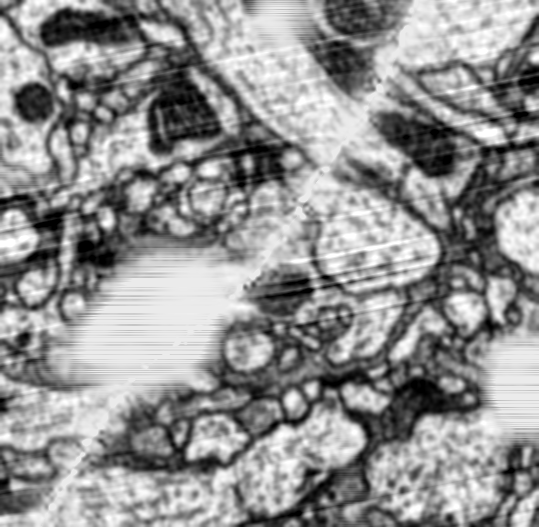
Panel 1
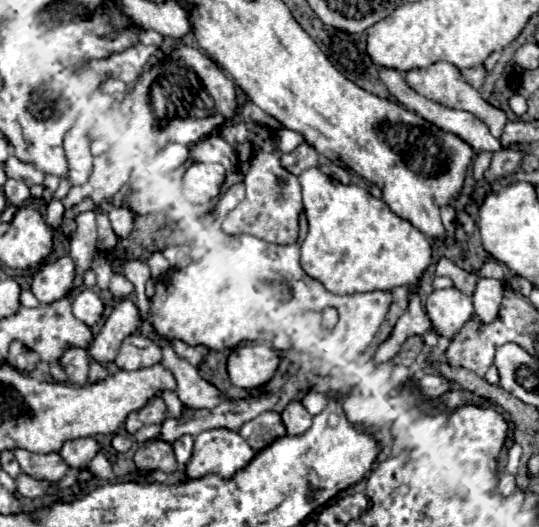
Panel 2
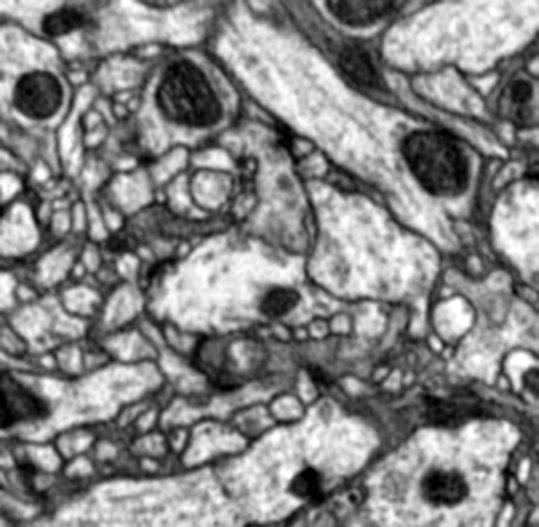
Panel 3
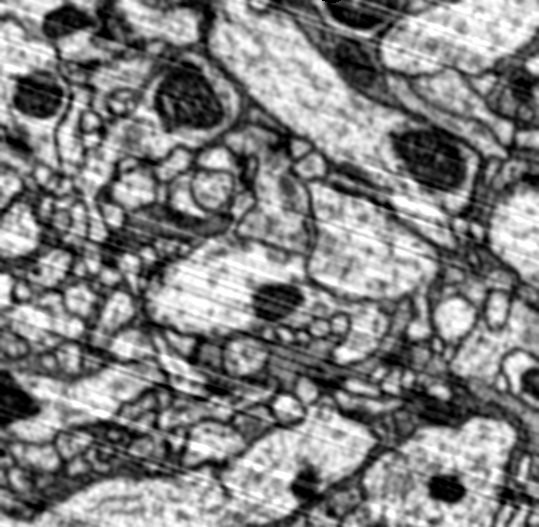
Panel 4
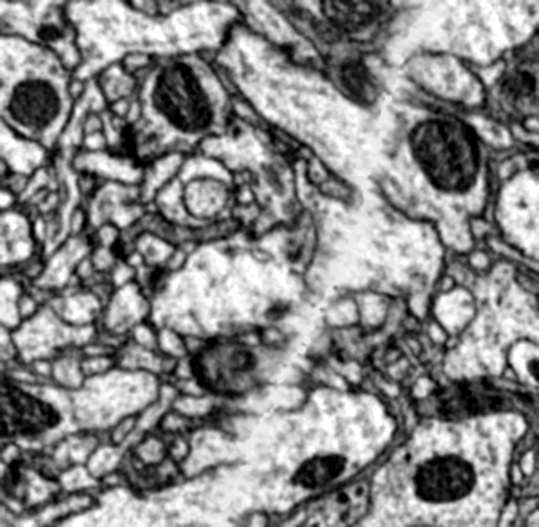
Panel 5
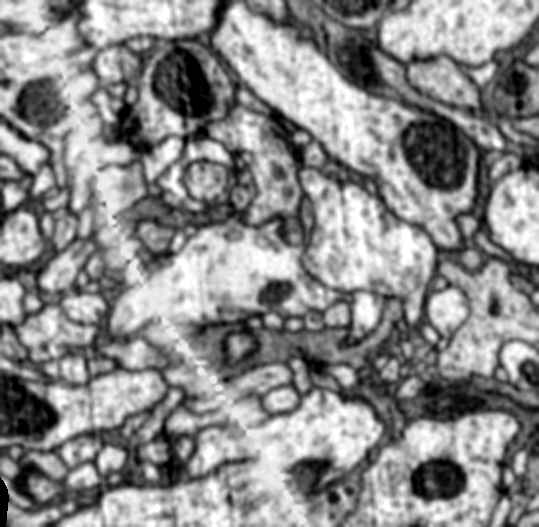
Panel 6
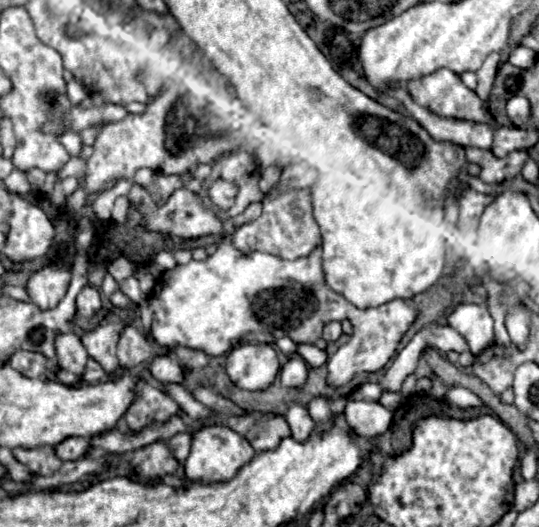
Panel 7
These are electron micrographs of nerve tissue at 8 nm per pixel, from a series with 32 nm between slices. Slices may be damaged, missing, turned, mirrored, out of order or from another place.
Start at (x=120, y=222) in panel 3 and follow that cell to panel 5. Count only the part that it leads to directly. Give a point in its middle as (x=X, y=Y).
(x=108, y=236)

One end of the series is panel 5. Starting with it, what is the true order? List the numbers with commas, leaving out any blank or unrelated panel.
5, 6, 3, 4, 2, 1, 7

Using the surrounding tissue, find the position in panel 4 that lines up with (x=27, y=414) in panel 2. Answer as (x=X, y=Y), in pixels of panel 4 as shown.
(x=19, y=406)

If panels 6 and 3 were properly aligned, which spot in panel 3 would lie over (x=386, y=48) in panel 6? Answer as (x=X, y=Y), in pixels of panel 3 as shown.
(x=390, y=56)

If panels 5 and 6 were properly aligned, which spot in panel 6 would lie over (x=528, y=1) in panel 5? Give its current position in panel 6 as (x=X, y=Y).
(x=520, y=2)

